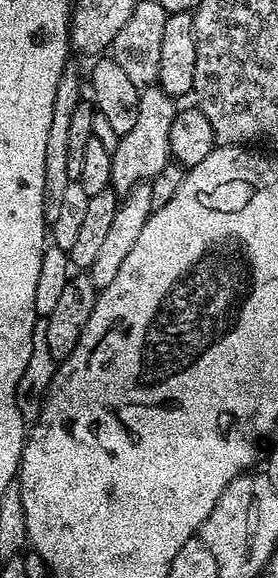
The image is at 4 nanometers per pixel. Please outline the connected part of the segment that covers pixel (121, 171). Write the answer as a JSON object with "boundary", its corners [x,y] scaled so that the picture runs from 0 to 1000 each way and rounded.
{"boundary":[[[568,149],[514,154],[504,159],[504,175],[493,180],[496,206],[486,216],[435,235],[424,260],[399,263],[403,303],[399,327],[421,341],[446,341],[482,322],[529,318],[619,277],[612,260],[612,221],[626,213],[640,192],[640,180],[622,168],[604,166]]]}

